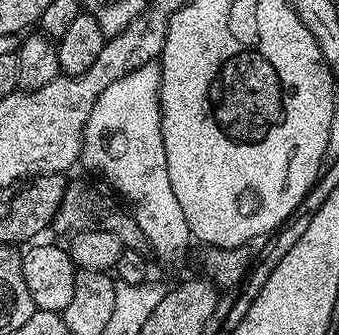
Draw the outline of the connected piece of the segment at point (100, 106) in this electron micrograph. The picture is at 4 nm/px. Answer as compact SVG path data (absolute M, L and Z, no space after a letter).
M160 62L139 65L139 69L119 77L119 81L111 81L111 85L103 89L99 101L95 101L91 109L91 117L87 119L80 162L86 163L93 171L101 170L102 177L118 191L116 194L127 204L151 251L153 247L154 253L163 262L173 263L184 257L185 250L188 249L189 243L191 244L191 236L187 217L183 217L183 209L179 206L179 197L175 197L175 189L171 189L171 173L167 173L167 153L163 149L161 132Z

